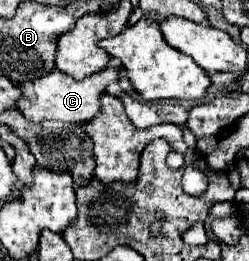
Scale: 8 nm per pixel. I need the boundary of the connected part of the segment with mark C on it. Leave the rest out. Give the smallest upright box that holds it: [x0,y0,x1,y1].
[17,68,119,124]

